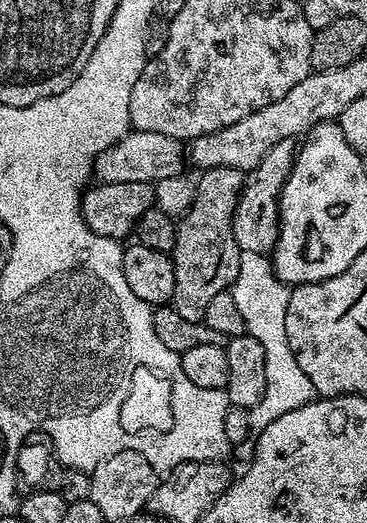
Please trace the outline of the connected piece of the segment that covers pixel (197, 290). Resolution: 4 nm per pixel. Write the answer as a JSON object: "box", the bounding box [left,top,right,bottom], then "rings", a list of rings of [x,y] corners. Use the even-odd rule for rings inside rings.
{"box":[172,168,243,321],"rings":[[[216,168],[201,171],[196,178],[196,196],[190,211],[178,222],[176,244],[172,251],[176,288],[172,303],[176,312],[187,320],[202,321],[208,304],[220,292],[229,290],[240,272],[241,248],[236,244],[232,232],[232,220],[236,212],[238,197],[242,194],[243,171],[236,168]]]}

